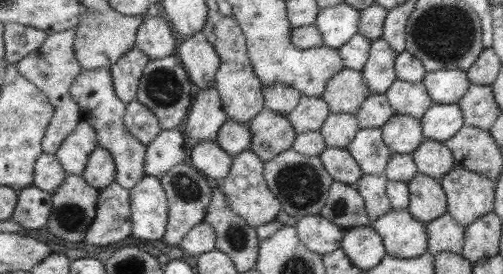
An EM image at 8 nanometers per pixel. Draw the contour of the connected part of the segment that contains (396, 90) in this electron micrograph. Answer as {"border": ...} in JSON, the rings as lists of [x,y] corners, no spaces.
{"border":[[[397,79],[387,90],[386,96],[397,114],[411,115],[420,120],[434,104],[434,99],[423,82]]]}

